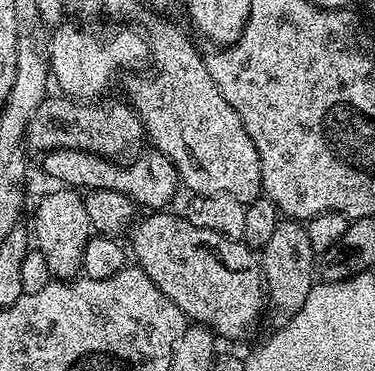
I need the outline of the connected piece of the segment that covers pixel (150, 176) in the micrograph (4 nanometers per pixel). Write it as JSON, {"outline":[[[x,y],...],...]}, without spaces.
{"outline":[[[49,150],[43,155],[44,170],[53,178],[53,183],[68,188],[81,188],[85,191],[112,189],[124,193],[137,207],[149,206],[149,211],[159,211],[167,207],[167,202],[176,194],[181,180],[175,165],[164,154],[149,152],[140,154],[133,162],[119,166],[119,161],[106,158],[103,154],[91,154],[85,150]]]}

